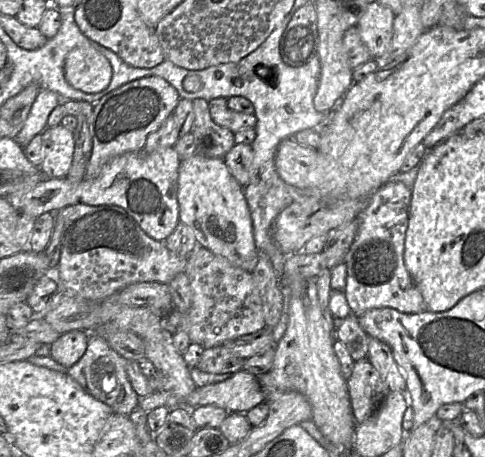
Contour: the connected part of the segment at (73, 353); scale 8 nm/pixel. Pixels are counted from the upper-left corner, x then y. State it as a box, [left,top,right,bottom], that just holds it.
[50,330,88,367]

